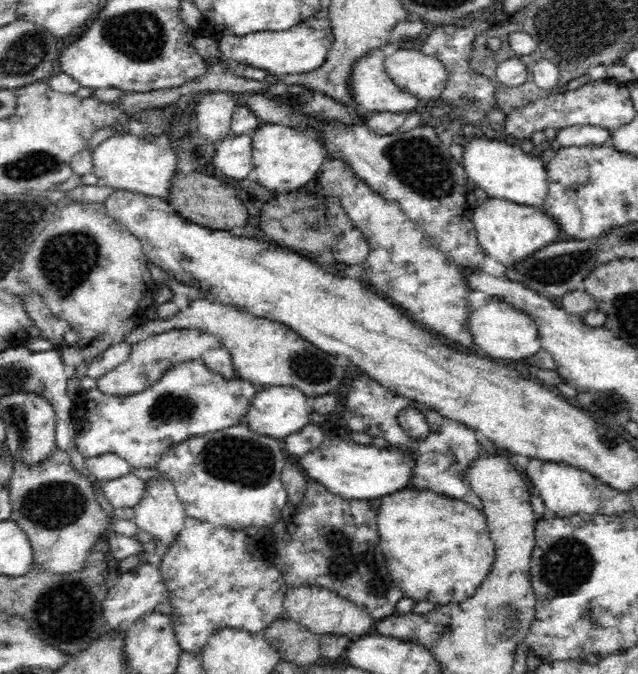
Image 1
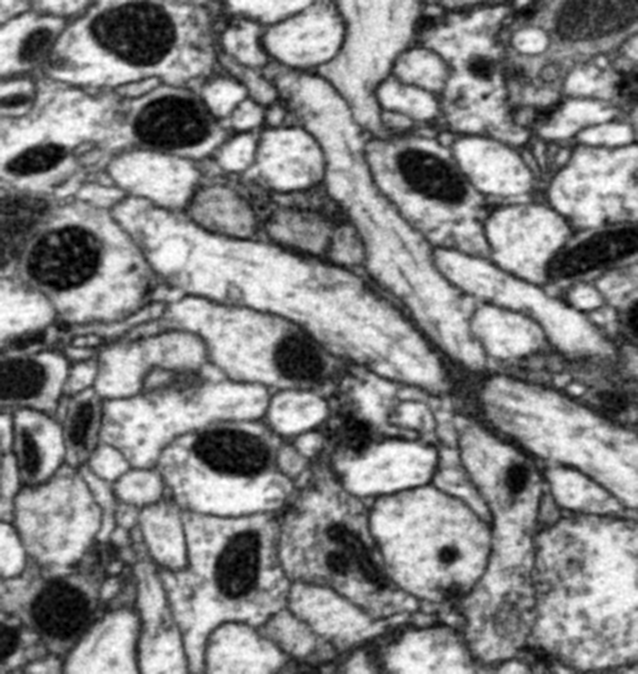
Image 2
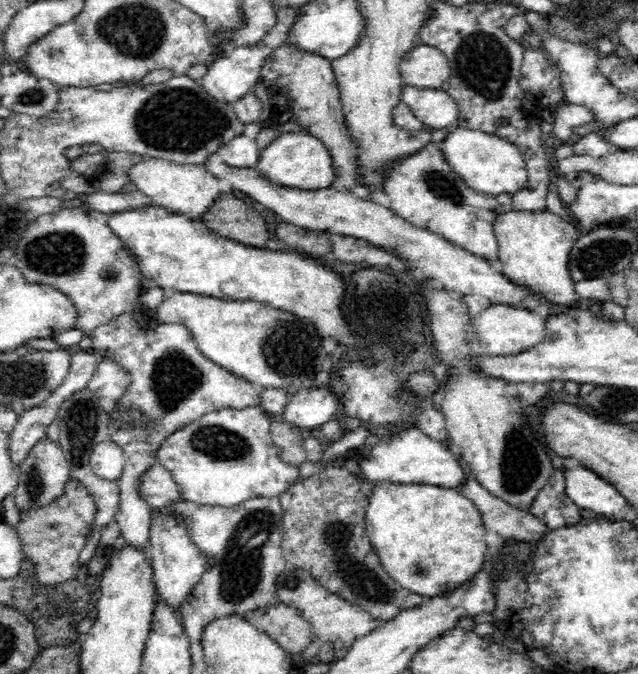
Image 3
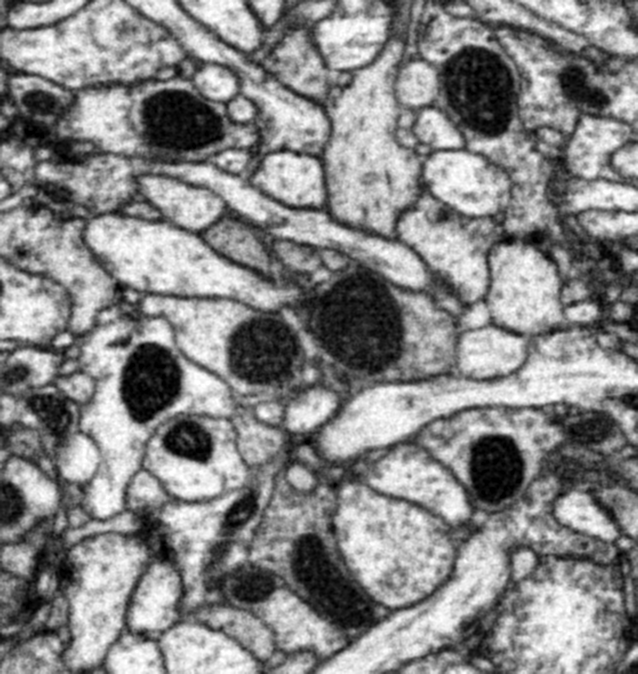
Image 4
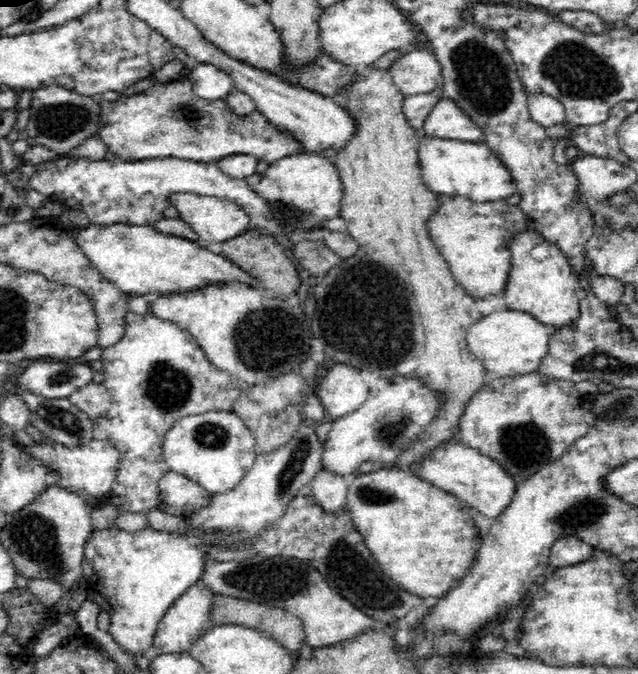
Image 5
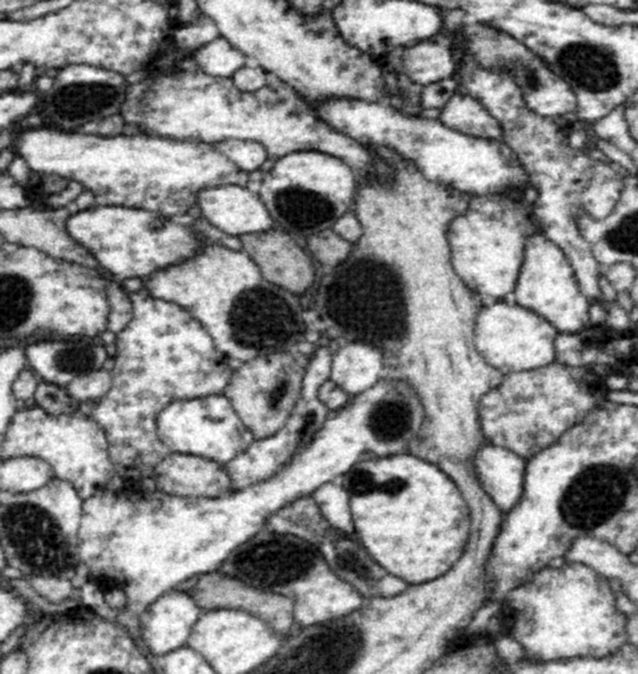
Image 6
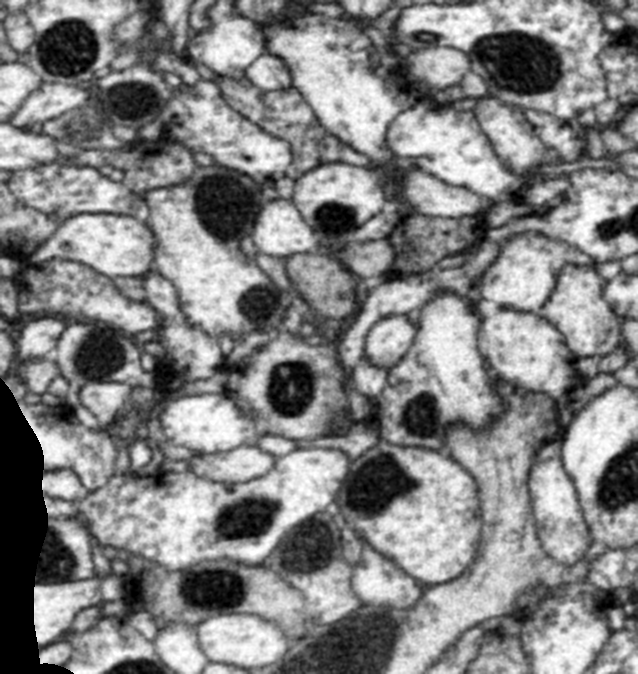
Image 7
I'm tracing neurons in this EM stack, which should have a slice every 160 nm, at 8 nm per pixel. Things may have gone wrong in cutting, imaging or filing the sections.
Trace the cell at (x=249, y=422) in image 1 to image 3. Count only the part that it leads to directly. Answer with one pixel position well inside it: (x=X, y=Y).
(x=313, y=406)

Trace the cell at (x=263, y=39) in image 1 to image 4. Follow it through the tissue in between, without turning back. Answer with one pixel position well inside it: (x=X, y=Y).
(x=353, y=37)

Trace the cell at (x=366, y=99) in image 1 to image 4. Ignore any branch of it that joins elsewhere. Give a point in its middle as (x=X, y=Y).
(x=434, y=129)

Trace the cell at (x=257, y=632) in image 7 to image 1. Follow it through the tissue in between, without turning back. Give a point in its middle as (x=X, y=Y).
(x=234, y=658)

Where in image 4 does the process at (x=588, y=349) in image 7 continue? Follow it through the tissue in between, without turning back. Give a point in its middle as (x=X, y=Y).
(x=525, y=292)

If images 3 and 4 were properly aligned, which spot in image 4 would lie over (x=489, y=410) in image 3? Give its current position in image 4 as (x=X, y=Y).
(x=466, y=431)

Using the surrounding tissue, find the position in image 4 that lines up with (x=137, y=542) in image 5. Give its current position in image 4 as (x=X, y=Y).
(x=108, y=533)

